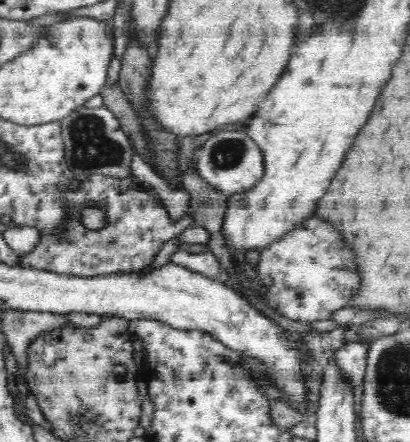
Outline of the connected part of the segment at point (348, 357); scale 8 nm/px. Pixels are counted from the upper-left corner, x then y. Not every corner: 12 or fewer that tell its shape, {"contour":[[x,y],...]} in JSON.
{"contour":[[351,343],[335,365],[353,387],[362,384],[369,347]]}

